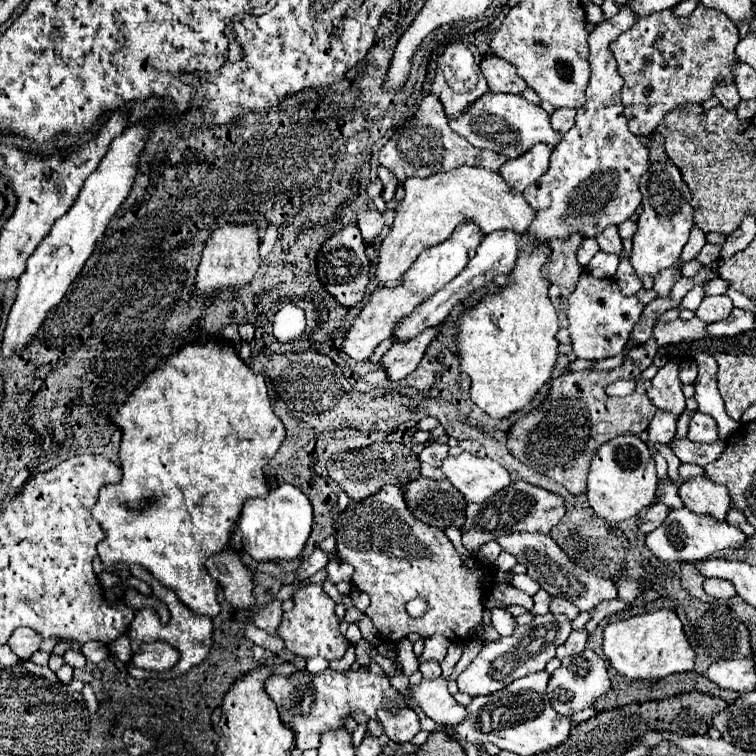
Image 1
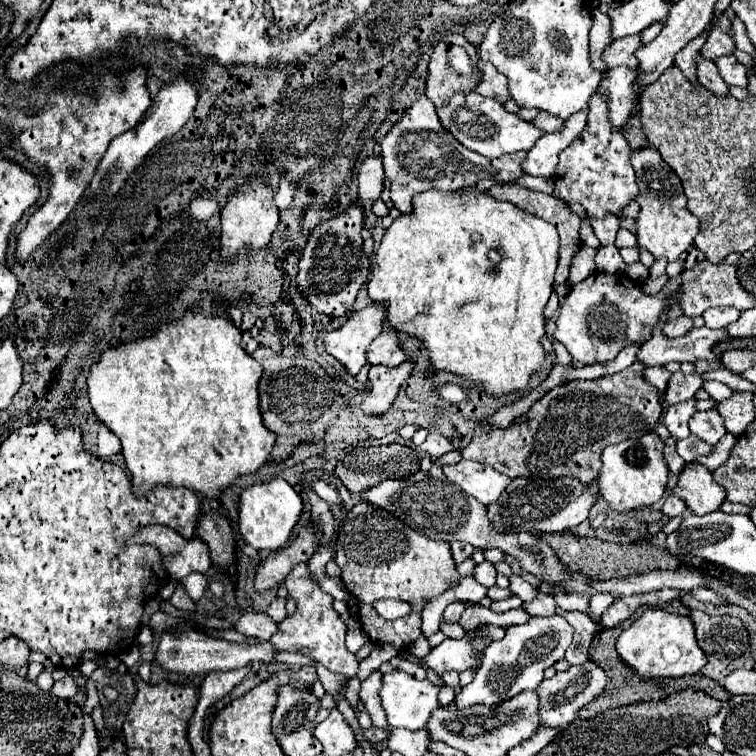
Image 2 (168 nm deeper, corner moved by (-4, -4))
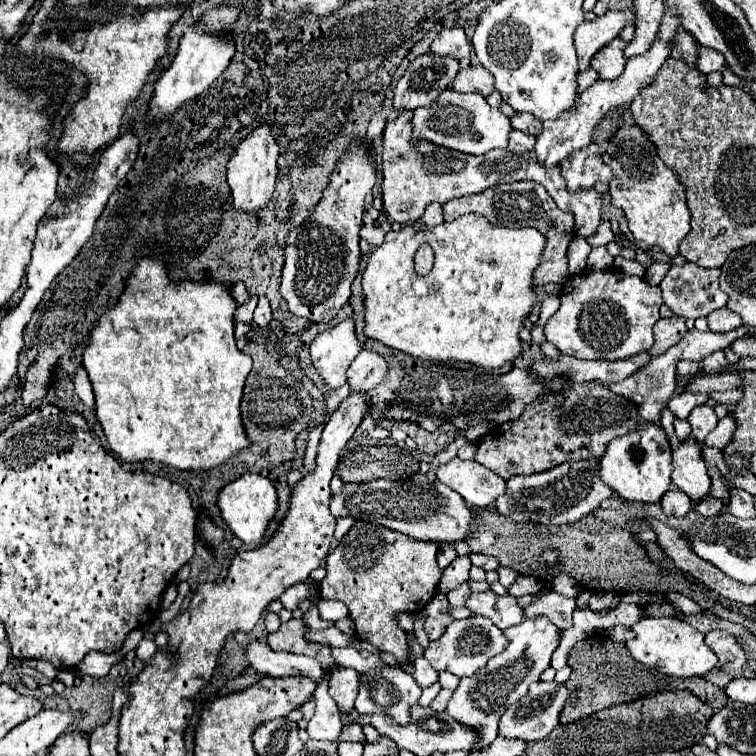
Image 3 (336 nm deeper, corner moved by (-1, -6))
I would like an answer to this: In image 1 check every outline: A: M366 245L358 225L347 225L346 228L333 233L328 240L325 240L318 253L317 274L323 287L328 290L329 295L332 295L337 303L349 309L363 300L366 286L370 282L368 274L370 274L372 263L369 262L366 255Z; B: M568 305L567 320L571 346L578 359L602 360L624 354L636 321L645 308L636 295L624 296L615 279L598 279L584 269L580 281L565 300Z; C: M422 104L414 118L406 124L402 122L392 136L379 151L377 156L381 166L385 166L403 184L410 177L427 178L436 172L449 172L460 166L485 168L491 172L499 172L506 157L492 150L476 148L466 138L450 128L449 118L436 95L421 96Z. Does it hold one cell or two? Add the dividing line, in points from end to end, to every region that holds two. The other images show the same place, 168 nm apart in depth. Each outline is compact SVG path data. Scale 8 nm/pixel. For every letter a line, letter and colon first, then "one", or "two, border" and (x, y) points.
A: one
B: one
C: one

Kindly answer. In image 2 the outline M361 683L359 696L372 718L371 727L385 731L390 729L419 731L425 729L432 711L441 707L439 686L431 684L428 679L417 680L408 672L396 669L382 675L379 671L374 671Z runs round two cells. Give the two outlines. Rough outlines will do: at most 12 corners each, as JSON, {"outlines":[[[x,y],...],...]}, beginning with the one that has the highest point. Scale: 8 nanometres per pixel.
{"outlines":[[[396,669],[379,697],[390,729],[425,729],[439,686]],[[372,672],[359,696],[371,727],[389,731],[379,697],[382,676]]]}

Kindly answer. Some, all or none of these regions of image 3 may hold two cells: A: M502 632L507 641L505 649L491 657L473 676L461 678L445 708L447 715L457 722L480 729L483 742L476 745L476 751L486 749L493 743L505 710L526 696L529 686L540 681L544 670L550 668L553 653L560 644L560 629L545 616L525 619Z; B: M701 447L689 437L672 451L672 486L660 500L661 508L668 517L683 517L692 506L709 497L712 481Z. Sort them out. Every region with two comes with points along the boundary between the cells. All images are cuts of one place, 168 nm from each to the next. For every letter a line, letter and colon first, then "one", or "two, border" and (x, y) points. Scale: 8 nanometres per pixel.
A: one
B: two, border (672, 486), (680, 489), (693, 505)

